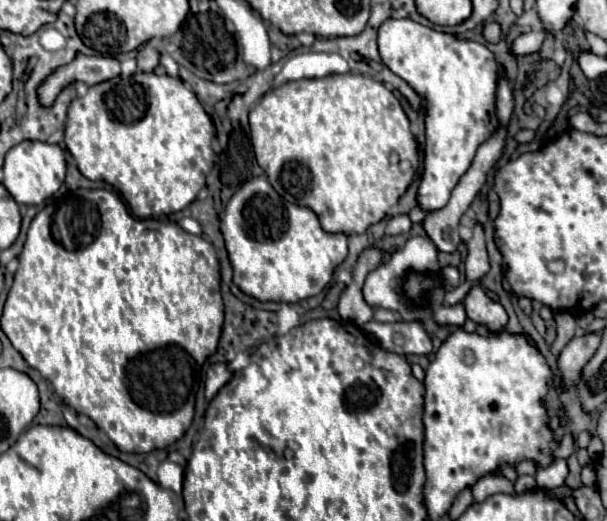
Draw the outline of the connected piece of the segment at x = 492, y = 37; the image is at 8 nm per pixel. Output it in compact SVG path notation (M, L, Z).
M489 22L489 24L485 24L485 26L483 26L483 38L485 38L487 42L497 44L497 42L501 40L501 26L499 26L499 22Z

